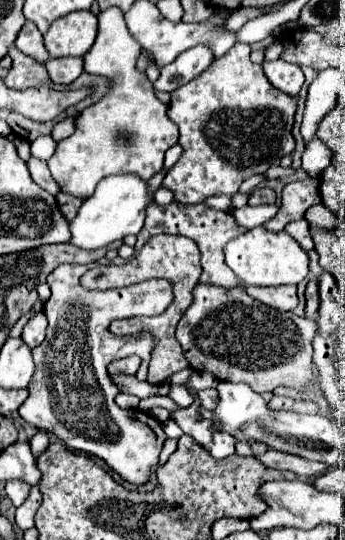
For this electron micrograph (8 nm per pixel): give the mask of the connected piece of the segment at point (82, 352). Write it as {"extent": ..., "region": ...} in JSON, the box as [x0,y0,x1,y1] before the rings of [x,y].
{"extent":[18,265,174,487],"region":[[[62,265],[62,267],[56,267],[56,271],[48,275],[48,285],[52,289],[52,297],[44,305],[44,315],[48,317],[48,335],[42,341],[42,345],[32,349],[36,373],[34,373],[32,385],[28,389],[30,395],[22,403],[18,413],[30,425],[54,435],[68,449],[84,451],[84,453],[104,459],[108,463],[108,467],[114,469],[124,481],[128,481],[136,487],[142,487],[150,481],[152,467],[158,465],[158,455],[166,441],[166,433],[164,433],[160,421],[150,419],[148,413],[124,411],[116,405],[114,399],[120,391],[118,391],[118,387],[114,387],[114,381],[110,379],[108,365],[112,361],[137,354],[141,358],[141,365],[136,377],[140,381],[145,381],[154,343],[148,333],[138,335],[138,337],[118,337],[111,334],[108,327],[114,319],[126,319],[126,317],[136,317],[136,315],[160,315],[162,311],[166,311],[166,307],[174,301],[172,283],[166,283],[166,279],[152,279],[152,281],[144,281],[140,285],[126,287],[126,289],[86,291],[80,285],[80,277],[86,271],[88,271],[88,265]]]}

